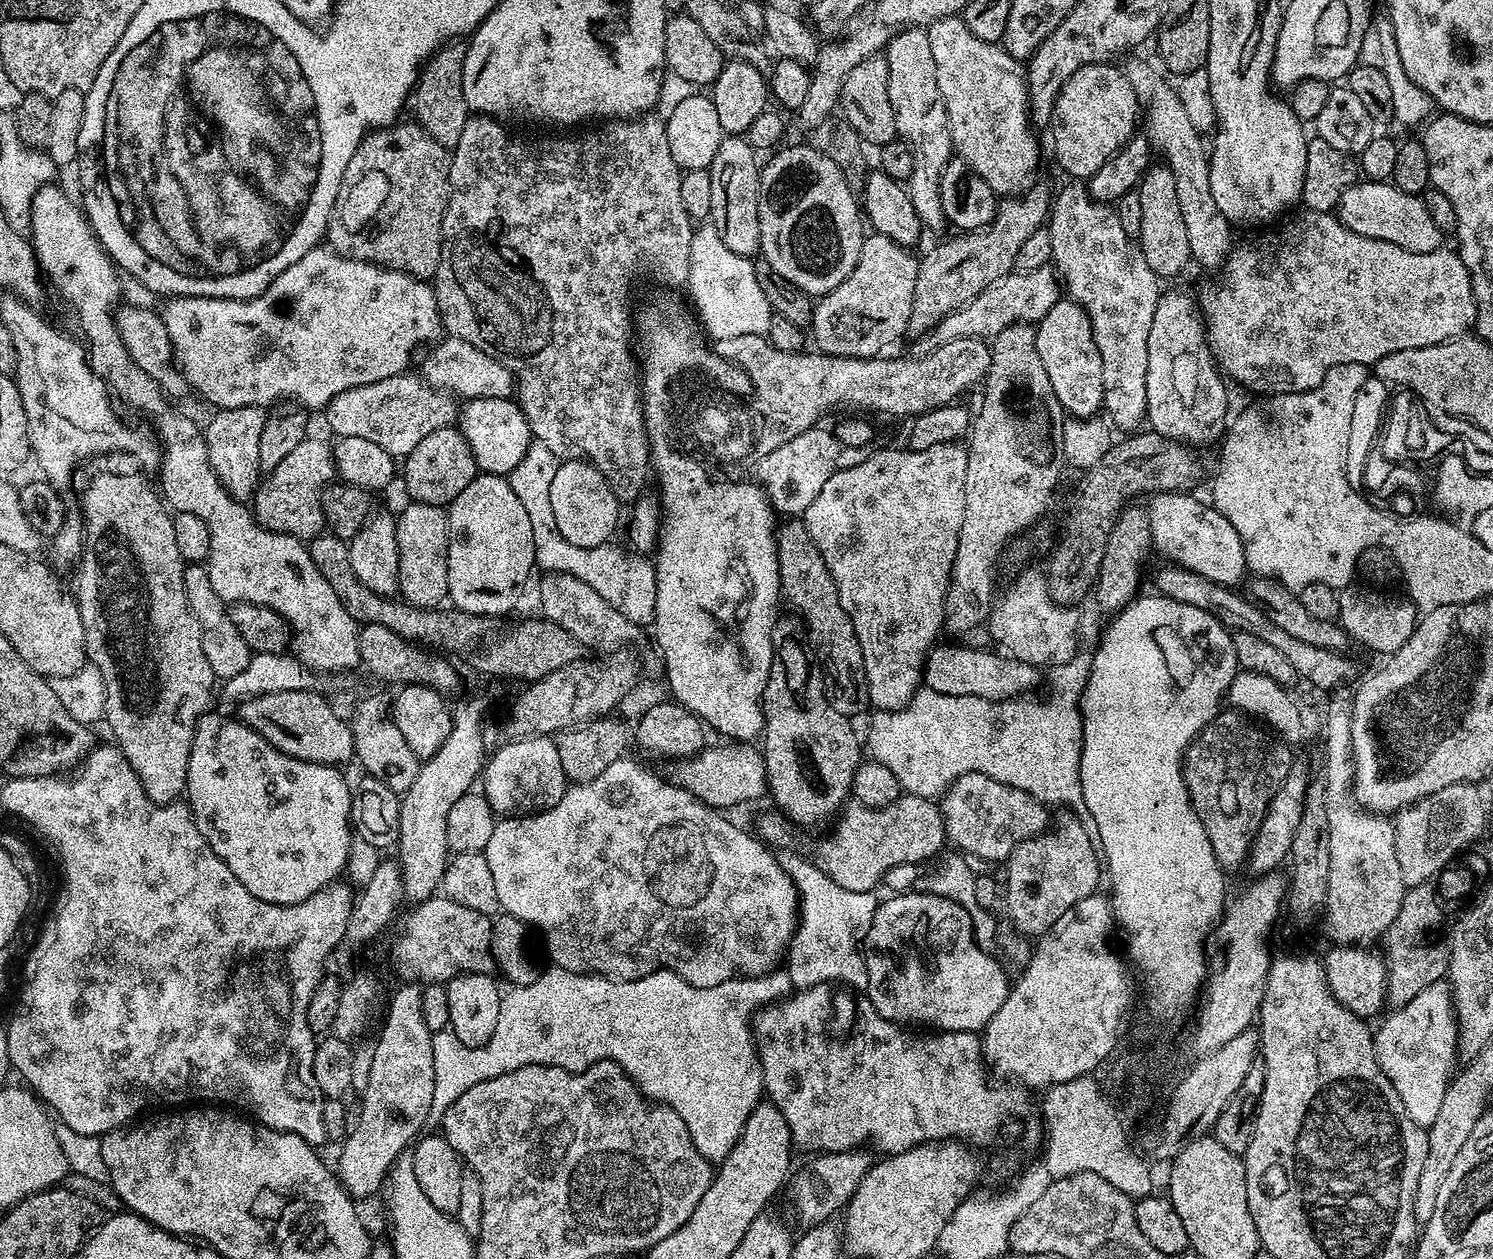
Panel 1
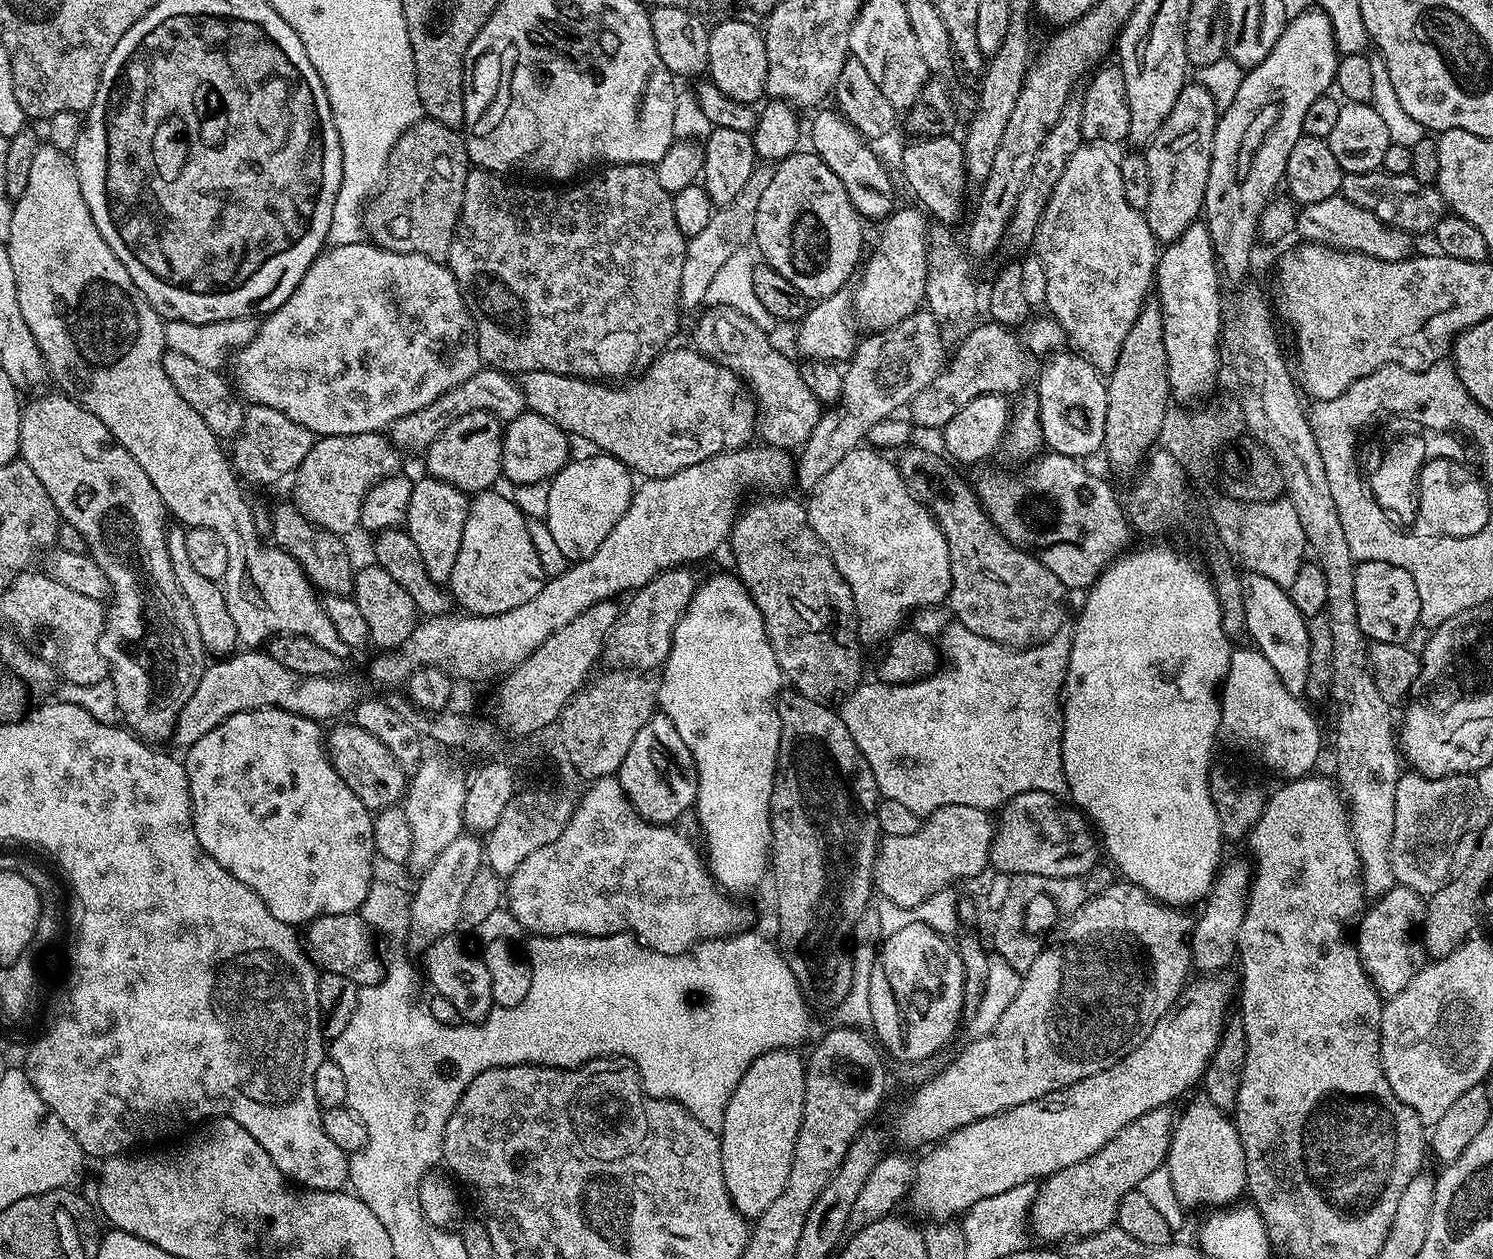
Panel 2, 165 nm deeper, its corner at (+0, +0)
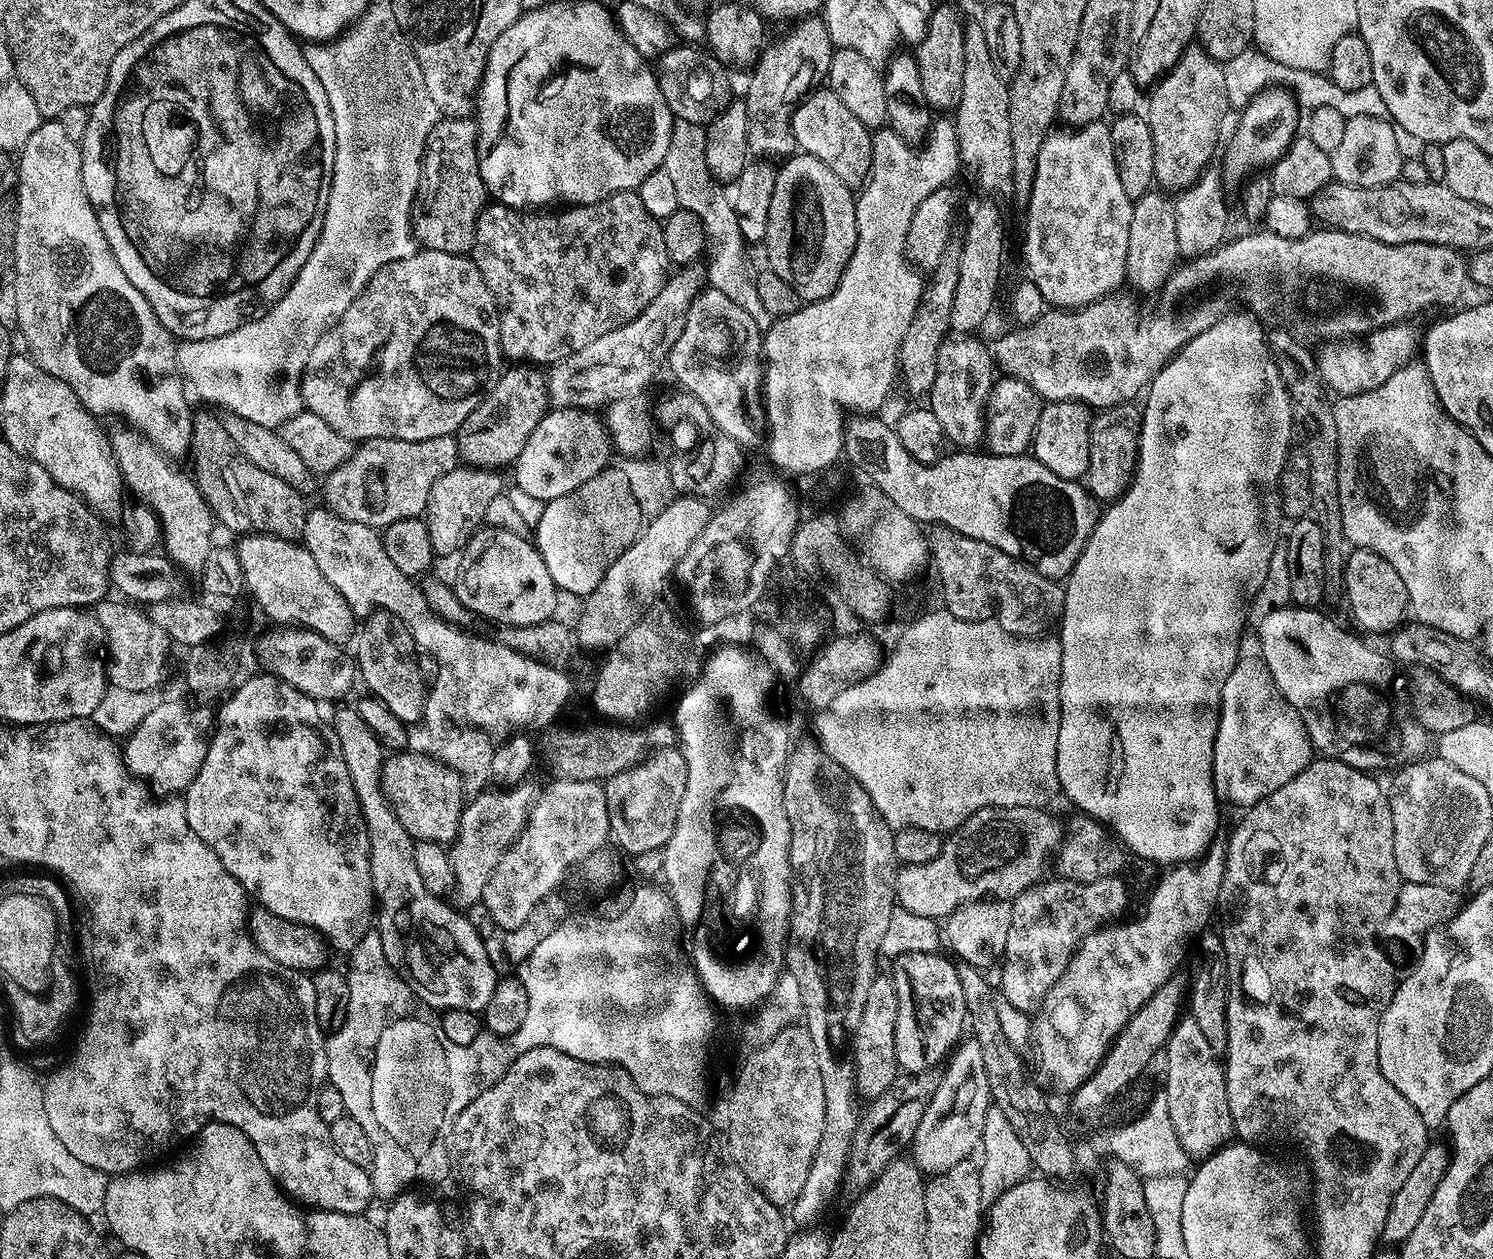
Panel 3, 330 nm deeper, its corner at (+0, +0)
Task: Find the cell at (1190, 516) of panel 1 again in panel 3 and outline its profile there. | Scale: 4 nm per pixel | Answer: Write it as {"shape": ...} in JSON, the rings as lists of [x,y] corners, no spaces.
{"shape":[[[1285,606],[1270,608],[1260,620],[1260,629],[1256,636],[1260,639],[1258,655],[1270,670],[1270,678],[1274,678],[1274,686],[1298,710],[1302,722],[1312,740],[1313,749],[1321,757],[1329,760],[1340,760],[1351,768],[1376,770],[1383,758],[1383,748],[1388,744],[1388,756],[1399,762],[1411,762],[1423,757],[1428,748],[1429,733],[1415,723],[1400,724],[1387,740],[1383,732],[1392,728],[1392,700],[1388,697],[1388,687],[1392,684],[1392,672],[1388,669],[1389,661],[1379,656],[1368,644],[1363,644],[1358,637],[1339,628],[1328,616],[1320,613],[1319,607],[1298,608]]]}

